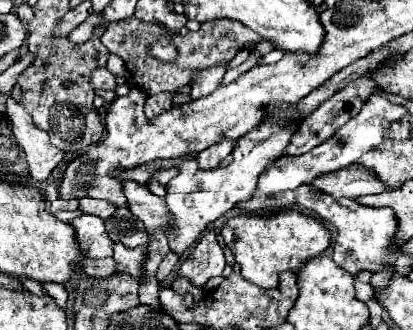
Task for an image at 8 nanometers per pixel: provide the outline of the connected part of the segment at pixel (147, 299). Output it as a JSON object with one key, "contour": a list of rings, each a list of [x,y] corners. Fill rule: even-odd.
{"contour":[[[156,277],[152,281],[144,281],[144,285],[140,285],[142,305],[148,305],[154,313],[160,313],[162,311],[160,301],[158,301],[158,291],[160,291],[160,287],[156,285]]]}

